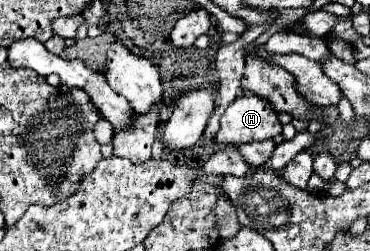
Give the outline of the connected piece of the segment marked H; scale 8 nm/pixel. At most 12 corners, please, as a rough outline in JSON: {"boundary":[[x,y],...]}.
{"boundary":[[257,96],[235,98],[221,116],[219,144],[281,134],[277,112]]}

